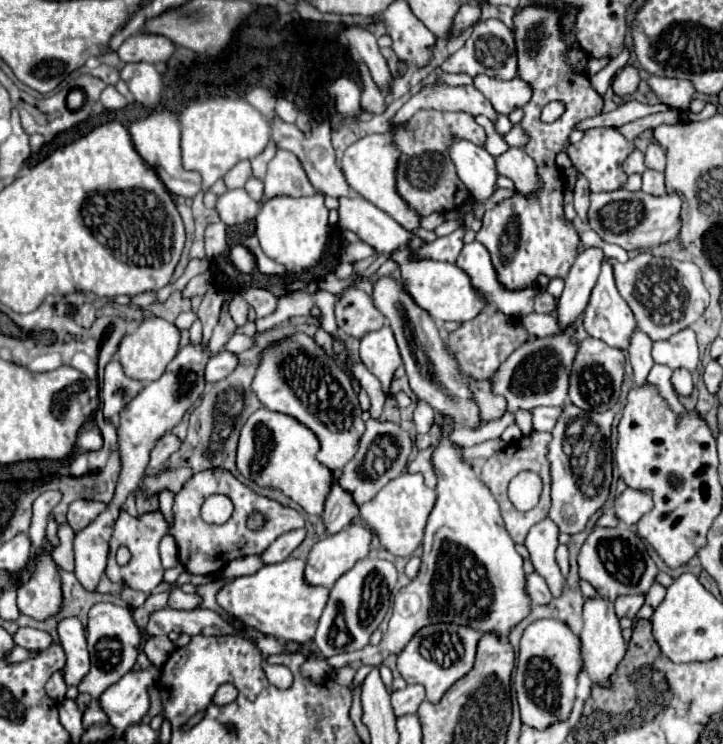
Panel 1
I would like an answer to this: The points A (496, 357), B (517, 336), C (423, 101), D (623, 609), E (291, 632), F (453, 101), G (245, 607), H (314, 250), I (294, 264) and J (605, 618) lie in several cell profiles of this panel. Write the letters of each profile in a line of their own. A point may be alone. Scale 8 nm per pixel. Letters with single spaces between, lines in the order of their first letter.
A B
C F
D
E G
H I
J

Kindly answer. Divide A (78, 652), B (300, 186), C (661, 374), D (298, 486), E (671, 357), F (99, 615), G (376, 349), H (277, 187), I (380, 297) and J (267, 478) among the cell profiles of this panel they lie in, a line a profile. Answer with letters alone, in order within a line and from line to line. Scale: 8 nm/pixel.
A
B H
C
D J
E
F
G
I

